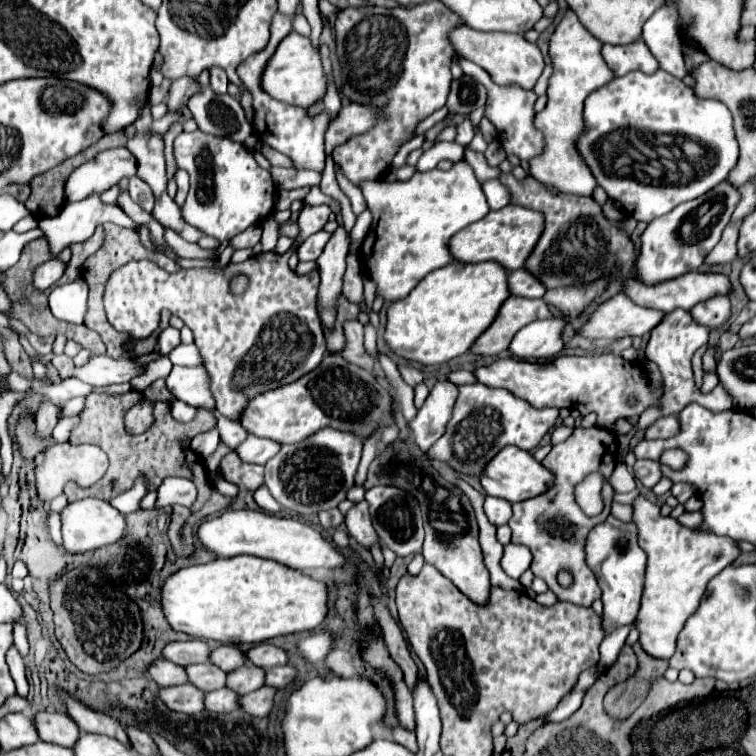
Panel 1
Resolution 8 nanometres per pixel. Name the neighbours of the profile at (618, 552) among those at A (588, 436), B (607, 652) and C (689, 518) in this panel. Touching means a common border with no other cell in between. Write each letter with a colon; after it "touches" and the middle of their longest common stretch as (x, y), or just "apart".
A: touches (586, 559)
B: touches (621, 625)
C: apart

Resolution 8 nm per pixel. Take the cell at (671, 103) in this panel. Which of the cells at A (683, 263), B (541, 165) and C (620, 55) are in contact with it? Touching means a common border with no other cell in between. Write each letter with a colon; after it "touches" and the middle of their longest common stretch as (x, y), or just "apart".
A: touches (686, 201)
B: touches (583, 130)
C: touches (639, 71)

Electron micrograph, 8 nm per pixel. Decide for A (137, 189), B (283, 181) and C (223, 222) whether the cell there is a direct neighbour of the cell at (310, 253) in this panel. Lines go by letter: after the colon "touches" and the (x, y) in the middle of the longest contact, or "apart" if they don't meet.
A: apart
B: apart
C: apart

